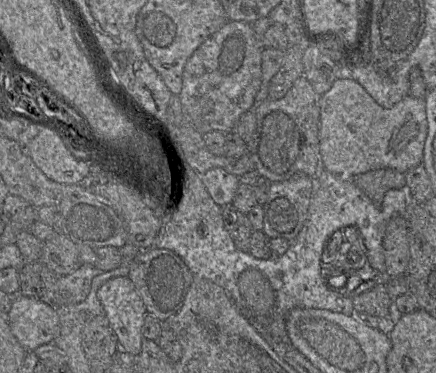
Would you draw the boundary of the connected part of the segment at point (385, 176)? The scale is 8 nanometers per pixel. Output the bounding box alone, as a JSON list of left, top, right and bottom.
[353,168,406,207]

